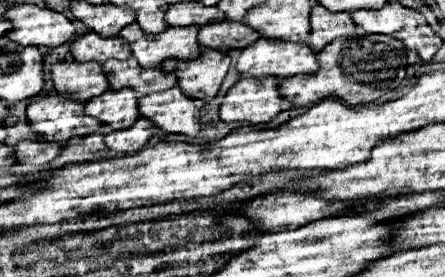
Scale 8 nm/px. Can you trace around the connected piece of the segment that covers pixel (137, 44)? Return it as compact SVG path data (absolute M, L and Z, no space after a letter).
M137 23L127 25L119 37L123 37L133 57L137 57L137 63L141 67L157 67L167 59L181 57L183 61L193 59L201 53L201 47L197 43L197 29L195 25L189 27L167 27L159 35L147 35L141 31Z

